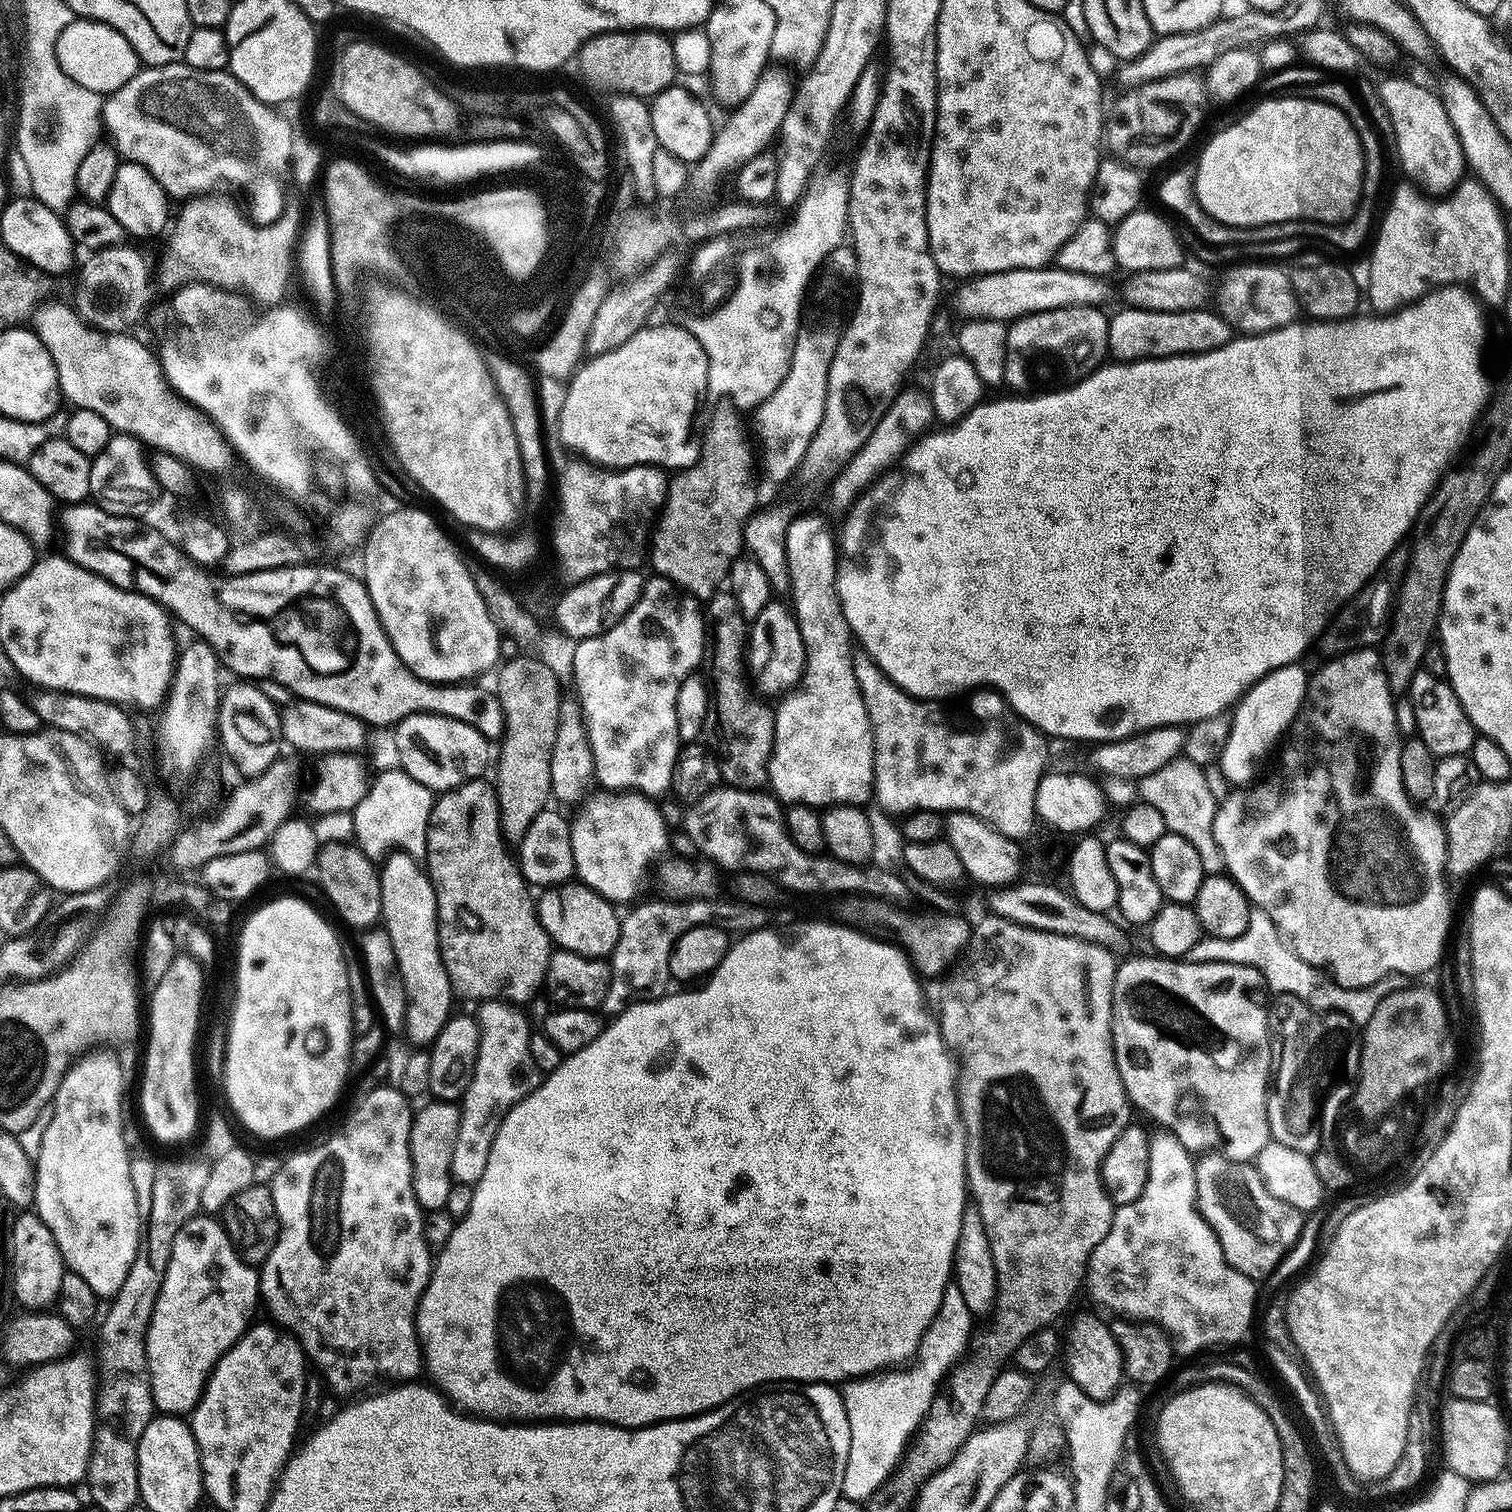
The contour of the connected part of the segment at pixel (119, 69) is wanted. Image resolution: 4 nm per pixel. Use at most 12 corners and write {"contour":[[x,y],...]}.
{"contour":[[74,18],[58,66],[78,86],[117,92],[142,67],[110,26]]}

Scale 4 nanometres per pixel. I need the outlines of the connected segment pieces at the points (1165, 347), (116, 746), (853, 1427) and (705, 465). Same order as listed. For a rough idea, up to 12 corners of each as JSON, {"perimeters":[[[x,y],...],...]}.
{"perimeters":[[[1124,306],[1108,321],[1117,361],[1218,350],[1234,339],[1219,311]],[[44,690],[31,706],[47,727],[126,756],[136,730],[121,705]],[[949,1283],[911,1366],[843,1385],[846,1498],[897,1471],[970,1344],[974,1317]],[[731,403],[669,479],[655,575],[701,602],[741,559],[758,508]]]}

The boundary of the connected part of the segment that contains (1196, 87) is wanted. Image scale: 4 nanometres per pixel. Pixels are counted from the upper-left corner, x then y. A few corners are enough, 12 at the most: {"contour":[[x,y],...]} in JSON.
{"contour":[[1196,72],[1123,91],[1106,148],[1137,170],[1192,140],[1210,93]]}

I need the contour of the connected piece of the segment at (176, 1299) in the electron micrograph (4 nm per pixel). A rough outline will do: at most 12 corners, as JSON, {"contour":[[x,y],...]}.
{"contour":[[219,1219],[178,1230],[146,1338],[157,1413],[191,1413],[253,1323]]}

